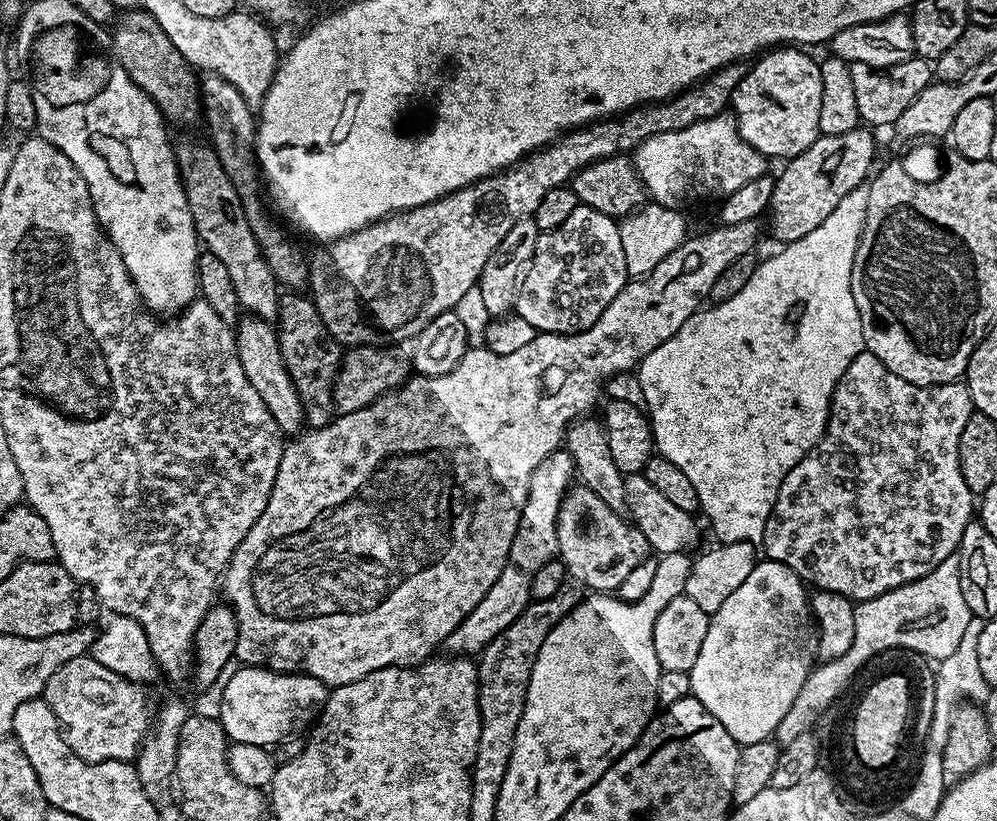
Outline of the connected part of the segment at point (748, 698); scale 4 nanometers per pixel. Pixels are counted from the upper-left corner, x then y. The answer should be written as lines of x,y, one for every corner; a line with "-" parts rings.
767,558
761,559
754,566
754,570
750,570
746,582
742,582
742,586
738,586
738,590
734,590
734,594
730,594
730,598
726,598
726,602
722,602
722,606
718,606
718,610
711,613
706,638
702,642
702,650
698,650
698,662
694,662
690,673
692,695
698,698
698,702
702,702
702,706
706,706
706,710
710,710
710,714
714,714
714,718
718,718
718,722
722,722
722,726
726,726
726,734
730,734
730,738
734,738
737,744
743,746
750,742
767,740
775,733
778,722
786,718
786,710
790,710
794,698
798,698
798,690
802,690
802,682
806,682
806,678
812,673
814,661
817,659
817,635
810,607
810,592
799,574
790,570
790,566
782,562
774,562

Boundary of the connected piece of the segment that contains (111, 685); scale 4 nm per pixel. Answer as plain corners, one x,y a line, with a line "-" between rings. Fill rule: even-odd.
91,654
74,658
74,662
66,662
50,678
44,687
42,699
54,710
54,718
58,718
60,730
64,733
66,746
78,754
86,762
106,762
107,760
135,761
140,746
150,732
150,716
148,720
148,700
144,697
145,690
139,683
125,680
116,673
96,662

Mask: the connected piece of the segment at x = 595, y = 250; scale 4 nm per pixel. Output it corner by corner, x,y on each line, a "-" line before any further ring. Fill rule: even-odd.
577,203
574,214
549,232
540,233
534,258
530,270
520,287
520,293
516,299
515,315
530,322
537,333
542,332
581,332
594,322
614,302
614,294
622,290
622,286
628,283
630,277
626,266
625,251
622,250
622,237
620,235
620,225
615,219
590,206

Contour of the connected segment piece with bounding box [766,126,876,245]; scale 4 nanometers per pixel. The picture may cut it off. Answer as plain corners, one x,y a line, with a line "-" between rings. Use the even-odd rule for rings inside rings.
868,126
846,130
846,134
819,135
810,147
802,150
802,154
785,163
788,165
781,170
780,176
775,177
774,194
766,213
774,239
786,245
798,242
798,238
806,238
810,230
822,226
822,222
830,218
834,206
838,206
850,190
861,187
869,179
873,171
872,158
876,154
876,140
872,135
873,129

